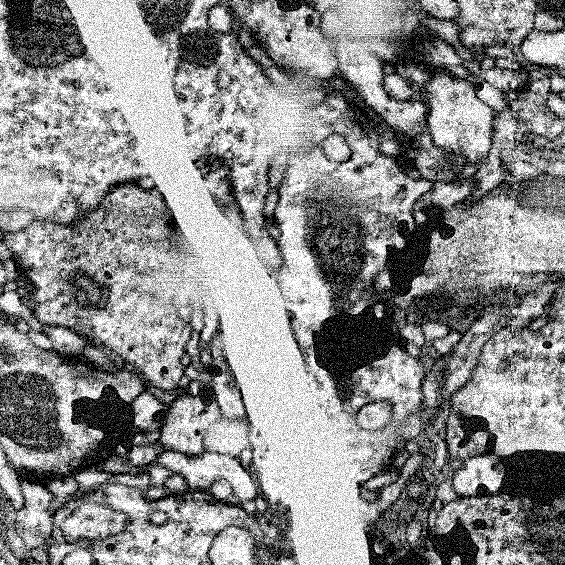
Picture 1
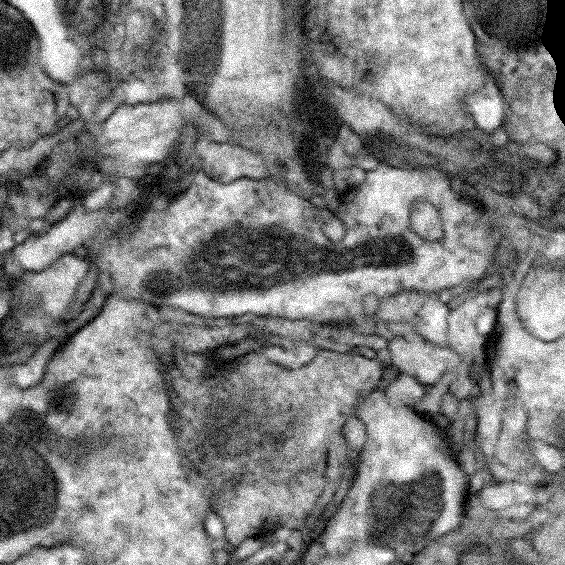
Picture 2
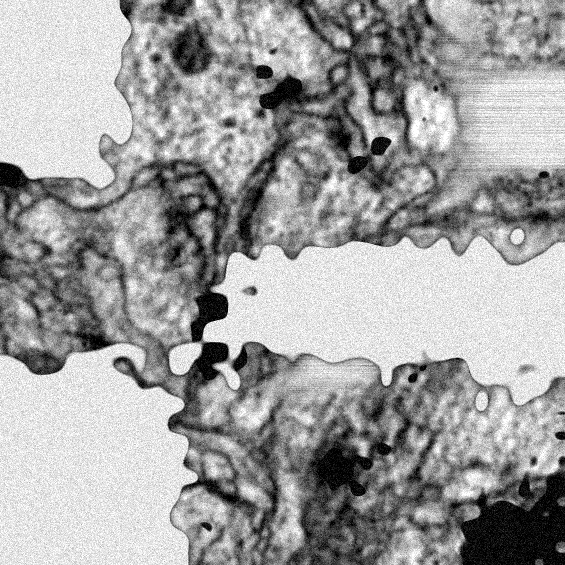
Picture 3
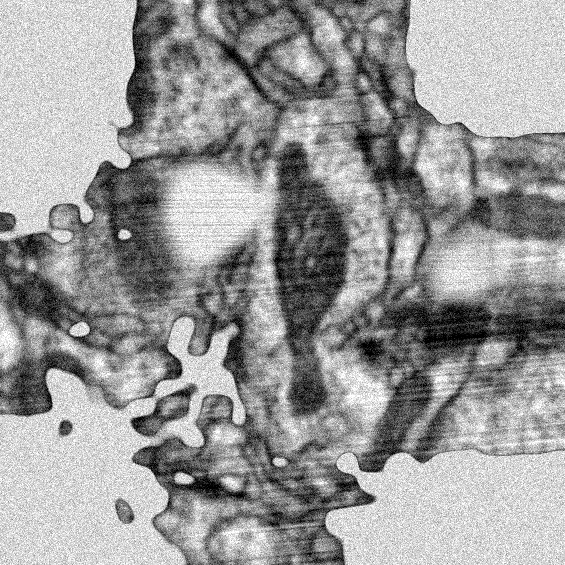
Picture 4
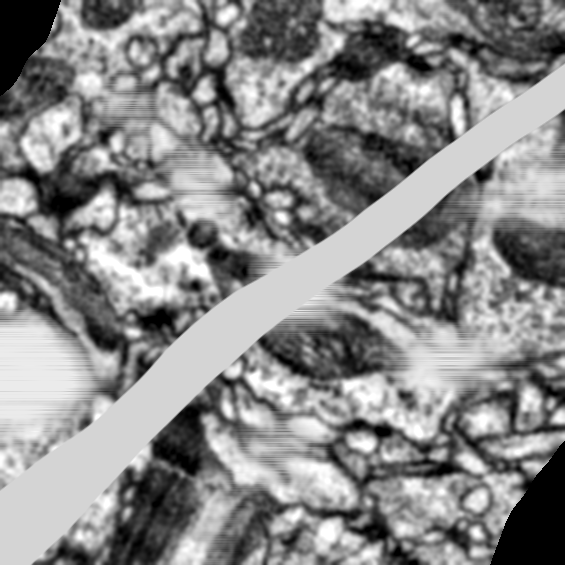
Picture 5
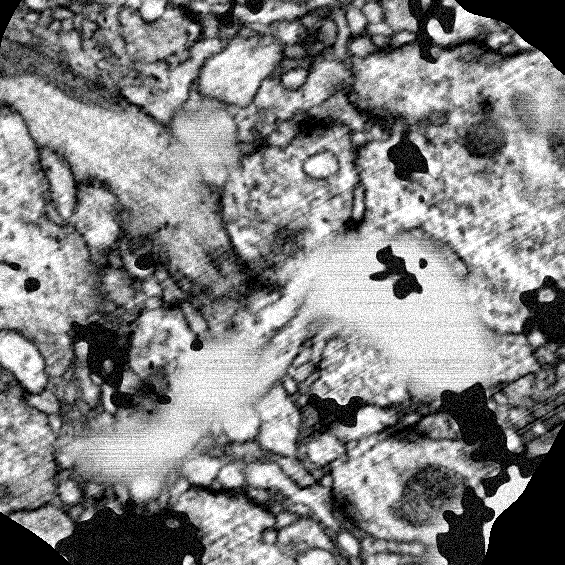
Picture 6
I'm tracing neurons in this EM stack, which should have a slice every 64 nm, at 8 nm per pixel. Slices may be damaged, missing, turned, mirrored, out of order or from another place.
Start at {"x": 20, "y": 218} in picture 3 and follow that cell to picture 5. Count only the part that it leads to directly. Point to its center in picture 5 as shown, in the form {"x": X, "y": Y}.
{"x": 372, "y": 166}

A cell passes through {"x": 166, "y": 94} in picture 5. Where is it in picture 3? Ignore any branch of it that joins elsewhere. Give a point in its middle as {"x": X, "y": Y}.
{"x": 213, "y": 400}

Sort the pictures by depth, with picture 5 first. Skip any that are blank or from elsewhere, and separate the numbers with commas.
5, 4, 2, 1, 6, 3

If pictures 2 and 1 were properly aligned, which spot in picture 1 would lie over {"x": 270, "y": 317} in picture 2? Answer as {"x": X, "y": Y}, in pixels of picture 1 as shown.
{"x": 277, "y": 259}

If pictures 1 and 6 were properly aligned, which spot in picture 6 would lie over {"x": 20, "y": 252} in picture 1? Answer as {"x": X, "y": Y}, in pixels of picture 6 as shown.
{"x": 516, "y": 370}

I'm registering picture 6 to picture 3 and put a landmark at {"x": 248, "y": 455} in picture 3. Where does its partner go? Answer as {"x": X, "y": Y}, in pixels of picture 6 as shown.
{"x": 218, "y": 447}

